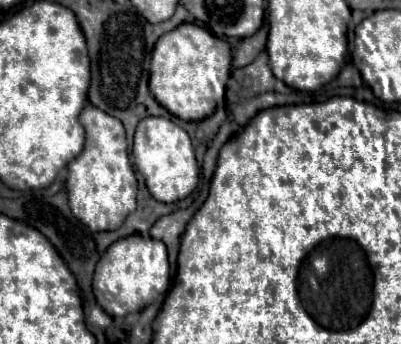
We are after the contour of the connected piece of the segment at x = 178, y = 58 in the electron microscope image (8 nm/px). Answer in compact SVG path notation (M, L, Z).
M182 23L156 41L150 61L150 93L174 117L182 121L202 121L220 105L224 85L230 77L230 65L232 49L224 39L218 39L194 23Z

